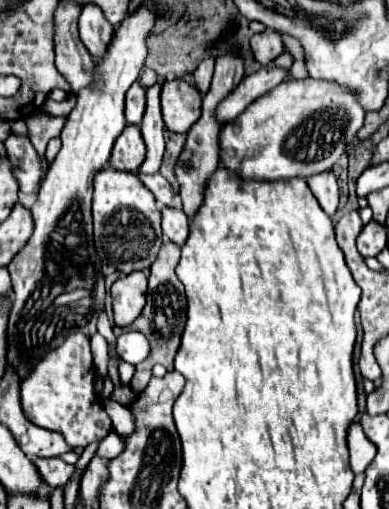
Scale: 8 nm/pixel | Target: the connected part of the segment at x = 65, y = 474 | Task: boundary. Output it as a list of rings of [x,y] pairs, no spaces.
[[[32,459],[42,475],[42,479],[52,487],[60,487],[64,489],[66,483],[72,479],[72,475],[76,473],[76,467],[74,465],[68,465],[64,463],[62,459]]]

